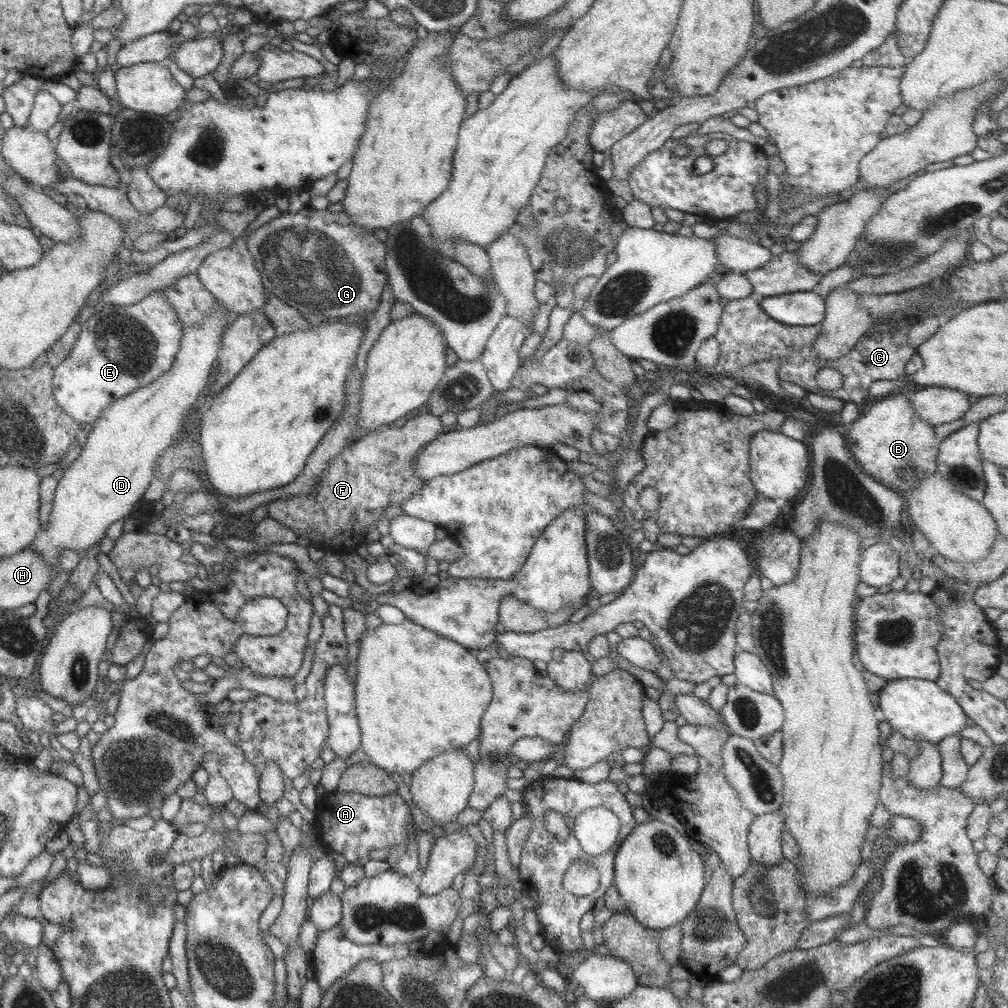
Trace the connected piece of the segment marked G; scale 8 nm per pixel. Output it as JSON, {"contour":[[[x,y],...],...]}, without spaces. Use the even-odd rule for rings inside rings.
{"contour":[[[306,205],[294,213],[281,212],[279,217],[259,226],[244,239],[253,258],[253,266],[261,276],[263,288],[300,314],[317,316],[313,322],[343,320],[351,315],[371,315],[386,285],[385,246],[373,234],[357,227],[343,212],[315,210]]]}

